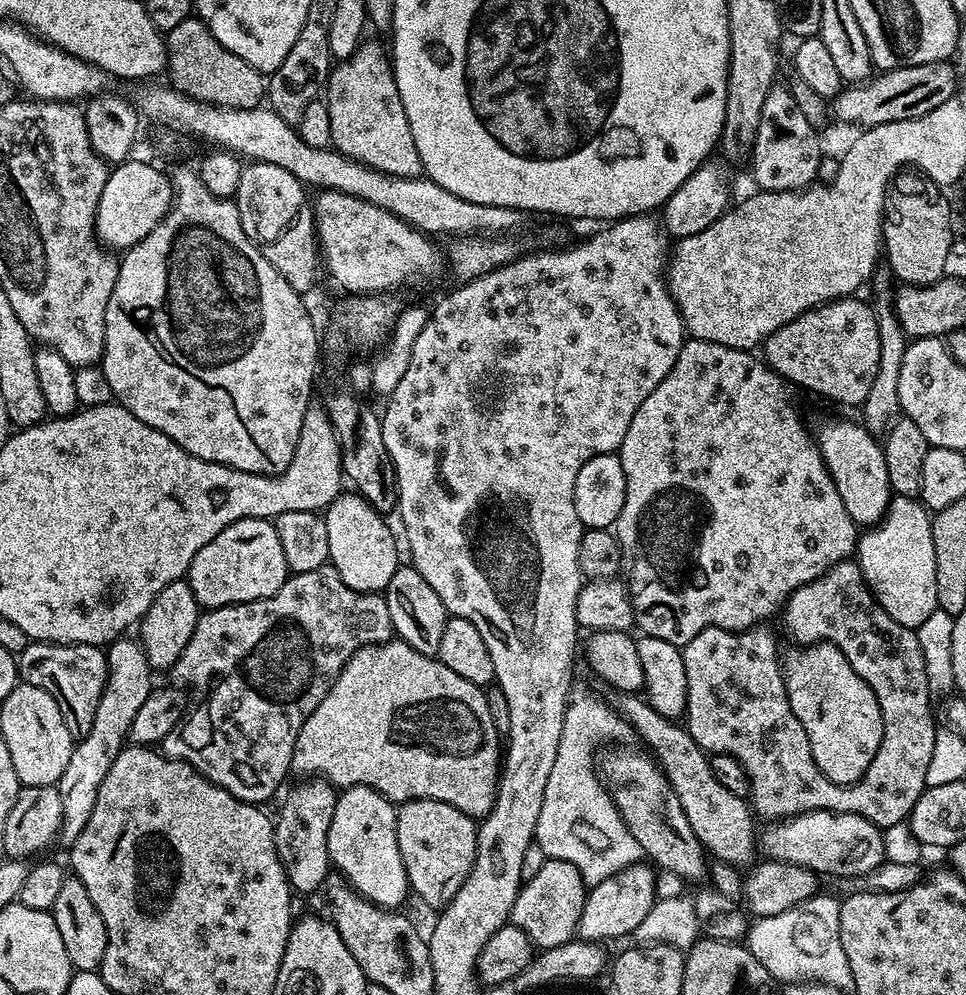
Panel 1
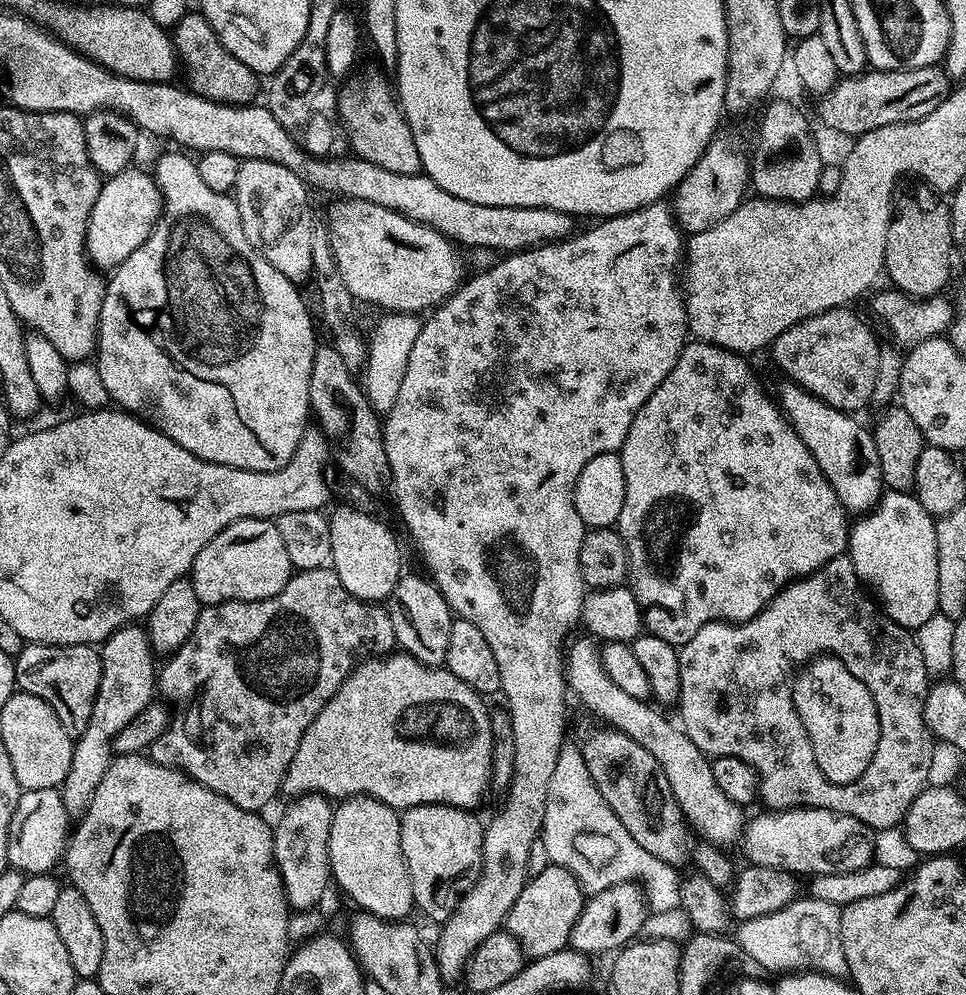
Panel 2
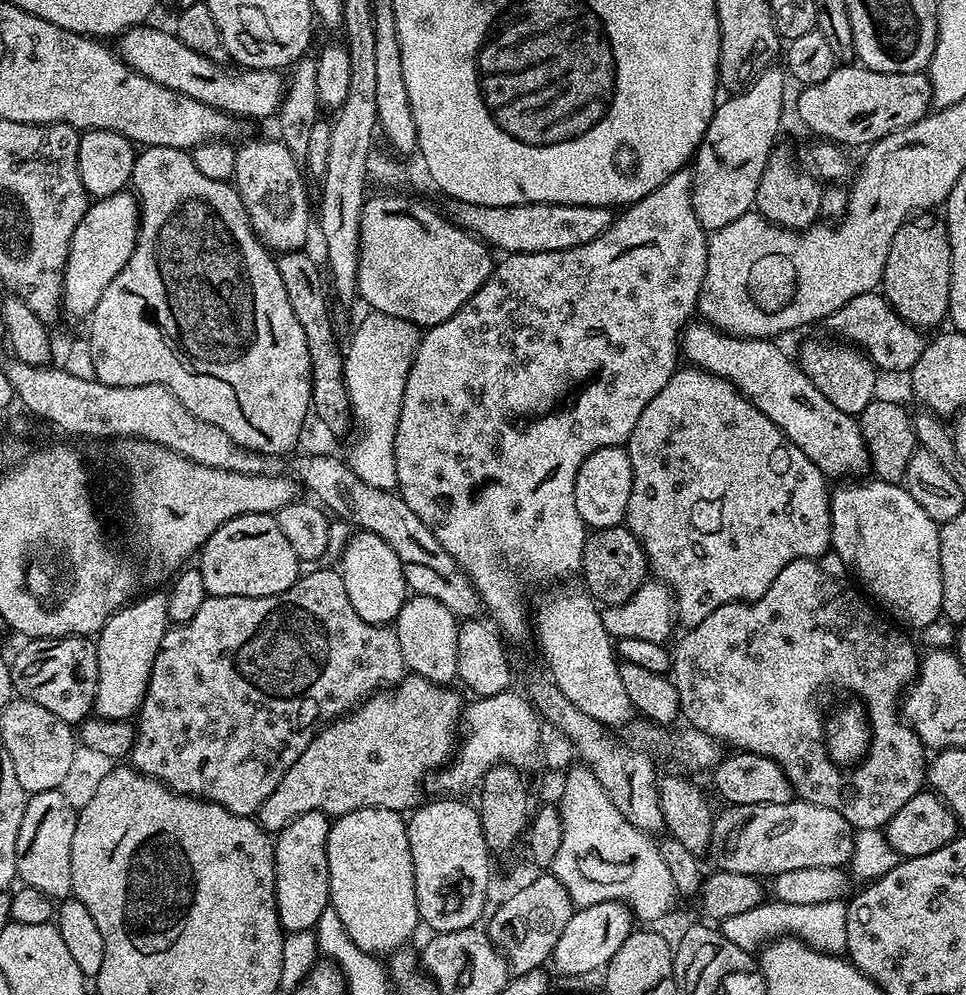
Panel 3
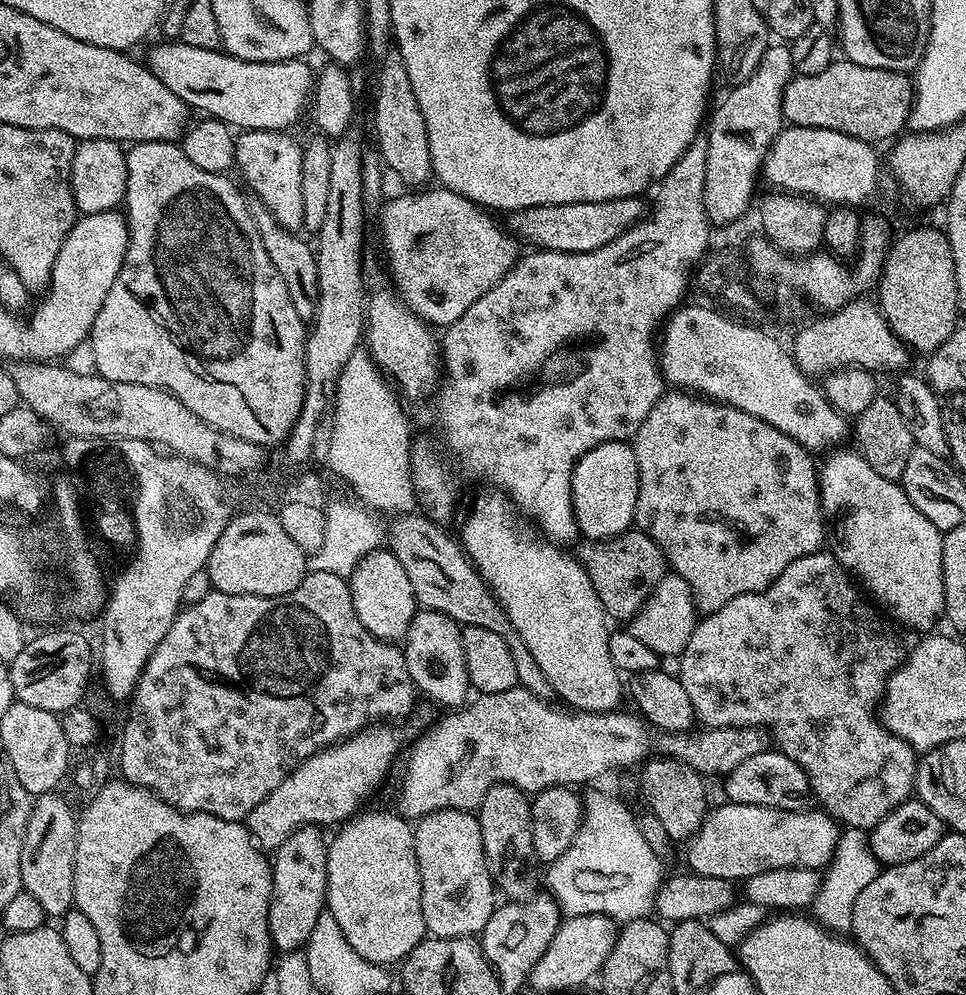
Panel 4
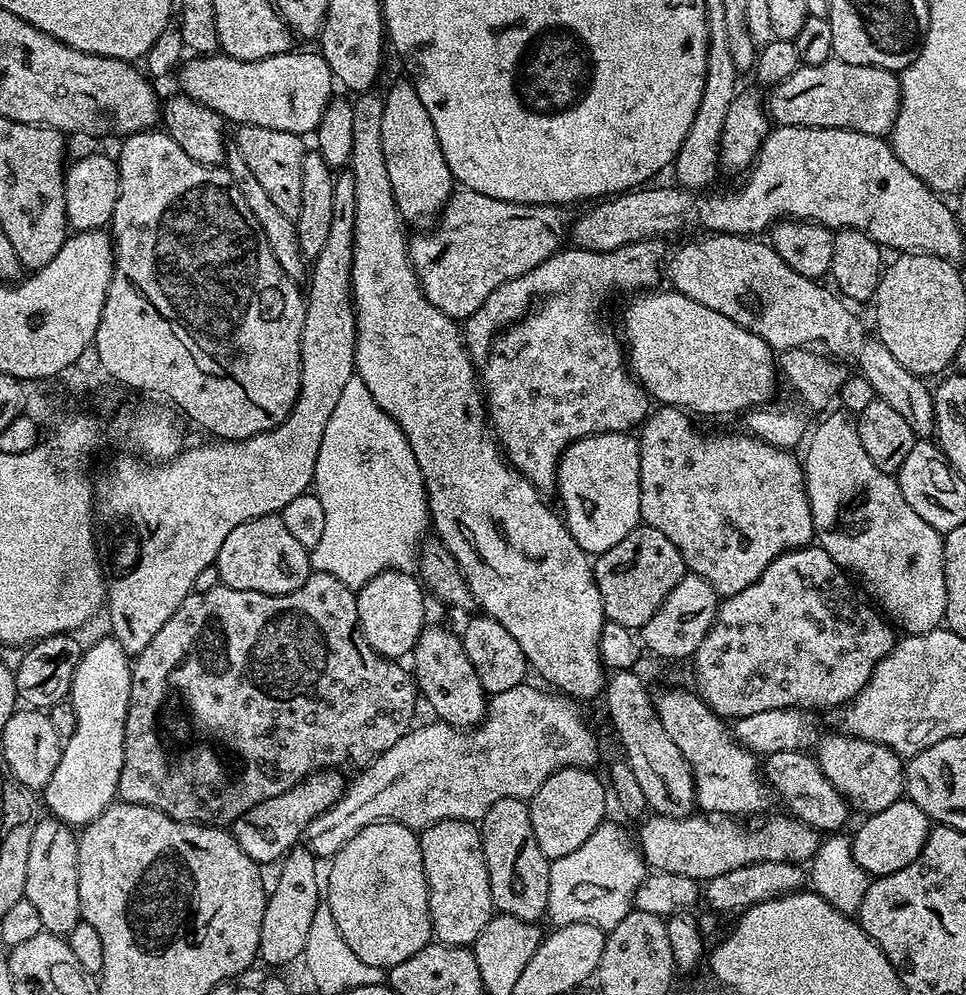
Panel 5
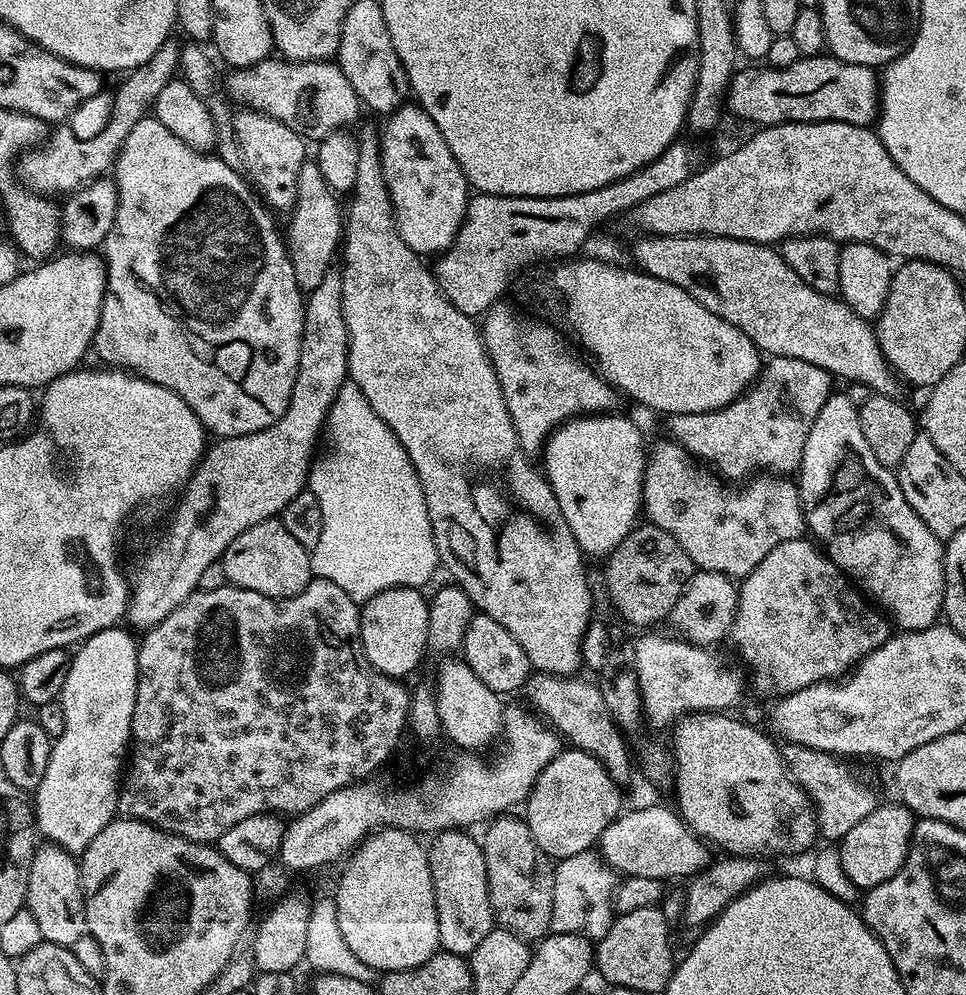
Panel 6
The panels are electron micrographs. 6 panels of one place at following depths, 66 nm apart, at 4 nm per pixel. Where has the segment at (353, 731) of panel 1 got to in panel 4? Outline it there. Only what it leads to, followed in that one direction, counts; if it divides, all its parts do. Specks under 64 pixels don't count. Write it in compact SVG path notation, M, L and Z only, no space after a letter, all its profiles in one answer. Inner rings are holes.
M377 722L355 732L347 740L307 756L280 783L278 790L262 798L262 802L250 810L246 827L252 839L261 849L275 850L290 838L295 828L304 828L308 824L339 825L347 821L361 807L359 804L387 778L400 752L400 732L396 728L399 727L388 722Z

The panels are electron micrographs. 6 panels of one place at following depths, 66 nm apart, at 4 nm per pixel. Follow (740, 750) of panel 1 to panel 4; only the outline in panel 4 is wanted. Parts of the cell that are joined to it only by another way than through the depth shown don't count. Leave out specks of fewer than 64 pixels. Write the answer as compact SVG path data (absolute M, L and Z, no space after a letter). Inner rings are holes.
M821 550L806 554L790 562L790 566L786 566L786 570L782 570L782 574L778 574L776 581L768 588L763 588L760 592L743 592L738 598L730 598L726 606L707 613L697 623L694 634L690 634L690 640L680 652L678 675L683 688L686 689L687 697L690 698L690 706L694 706L696 720L699 723L702 722L701 725L709 728L763 728L767 730L775 747L785 752L790 758L794 758L798 766L802 766L802 770L808 775L813 797L818 802L820 800L819 805L824 812L841 825L871 830L878 822L882 822L882 818L886 818L886 814L890 814L898 805L904 804L913 795L916 786L918 753L905 740L898 738L889 728L884 727L878 719L878 705L884 695L884 686L892 671L900 667L906 655L906 648L900 645L899 638L892 633L893 625L883 615L880 617L875 612L877 609L867 599L864 601L856 593L855 587L857 588L857 585L853 577L836 561L831 551Z

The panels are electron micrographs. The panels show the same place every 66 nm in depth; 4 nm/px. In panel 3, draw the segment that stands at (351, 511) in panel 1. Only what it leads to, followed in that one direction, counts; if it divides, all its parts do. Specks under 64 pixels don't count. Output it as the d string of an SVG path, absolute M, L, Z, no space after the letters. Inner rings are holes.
M360 530L349 535L338 563L340 577L346 582L346 594L350 594L350 606L358 610L358 618L371 624L391 625L410 595L398 554L394 554L378 534Z

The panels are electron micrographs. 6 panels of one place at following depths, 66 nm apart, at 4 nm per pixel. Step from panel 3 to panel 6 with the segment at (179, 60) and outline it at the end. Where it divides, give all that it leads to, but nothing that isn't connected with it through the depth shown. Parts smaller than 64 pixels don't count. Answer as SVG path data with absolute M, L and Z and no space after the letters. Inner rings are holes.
M269 58L231 73L226 92L237 105L261 112L294 130L308 142L325 140L331 132L351 129L362 113L354 86L342 74L339 64L327 60L285 60Z

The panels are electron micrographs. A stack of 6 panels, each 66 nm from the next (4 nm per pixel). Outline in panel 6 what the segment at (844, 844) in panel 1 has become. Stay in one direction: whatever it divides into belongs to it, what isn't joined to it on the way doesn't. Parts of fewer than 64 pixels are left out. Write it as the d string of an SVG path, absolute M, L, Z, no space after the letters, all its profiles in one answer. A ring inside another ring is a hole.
M648 804L645 808L621 811L616 820L606 826L598 841L598 852L604 863L617 874L665 882L671 882L675 876L691 878L708 867L709 845L689 828L679 811L669 808L663 808L660 804Z

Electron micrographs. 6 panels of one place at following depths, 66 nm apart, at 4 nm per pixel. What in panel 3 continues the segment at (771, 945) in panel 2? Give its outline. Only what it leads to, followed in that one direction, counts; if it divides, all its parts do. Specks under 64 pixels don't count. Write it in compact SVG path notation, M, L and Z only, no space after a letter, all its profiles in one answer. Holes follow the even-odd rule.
M772 898L754 906L754 910L746 910L743 914L725 917L721 921L720 929L724 937L746 954L763 949L766 942L777 938L795 938L820 952L840 954L846 949L847 913L847 903L840 898L814 905L788 905L784 901Z

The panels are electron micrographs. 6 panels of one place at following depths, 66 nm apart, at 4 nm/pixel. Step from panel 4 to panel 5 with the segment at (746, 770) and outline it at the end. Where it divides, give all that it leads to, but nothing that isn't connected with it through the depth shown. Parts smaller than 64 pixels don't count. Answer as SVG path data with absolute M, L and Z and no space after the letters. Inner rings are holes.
M804 750L794 752L775 752L764 756L762 760L762 776L767 787L773 793L780 795L780 800L785 804L787 811L800 821L804 821L820 834L836 834L848 820L850 805L838 790L822 774L815 755Z

